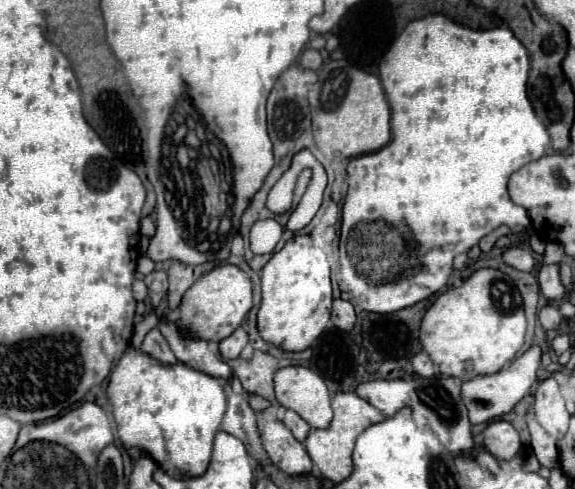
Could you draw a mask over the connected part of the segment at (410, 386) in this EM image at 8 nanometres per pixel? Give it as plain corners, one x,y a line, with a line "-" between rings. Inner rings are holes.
437,376
437,378
413,378
413,380
371,380
359,384
355,392
363,400
379,408
385,416
393,416
405,406
411,408
413,420
427,424
427,428
435,432
439,442
443,442
443,448
447,448
451,454
469,456
475,450
471,422
467,418
467,408
461,400
461,392
455,378

